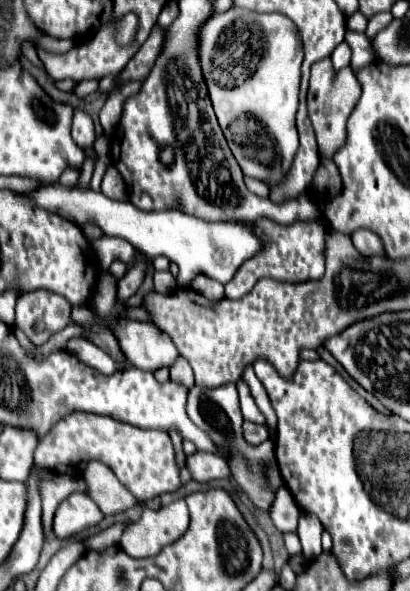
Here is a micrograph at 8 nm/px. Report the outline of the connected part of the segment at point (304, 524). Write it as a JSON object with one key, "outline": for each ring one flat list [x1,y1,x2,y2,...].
{"outline":[[300,511,297,534,302,546,302,554,306,559,313,559,323,552,321,536,324,528,313,514]]}

